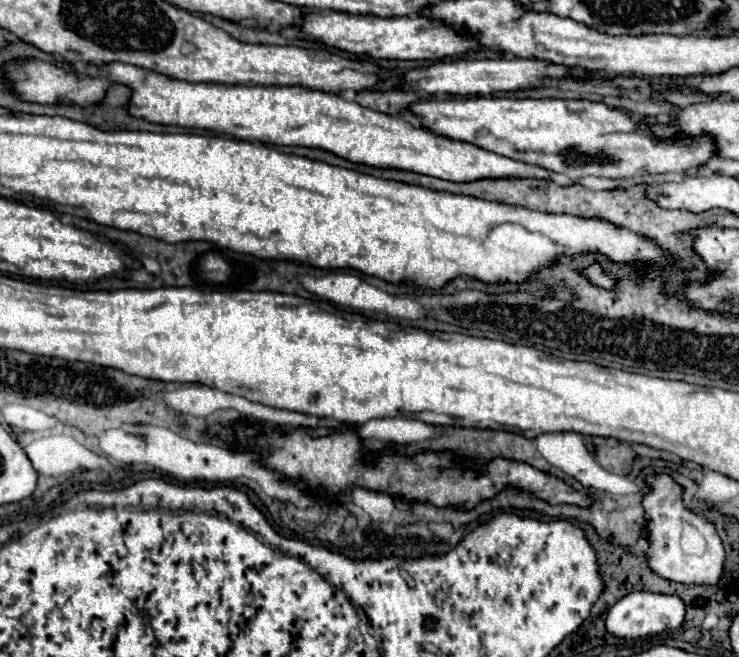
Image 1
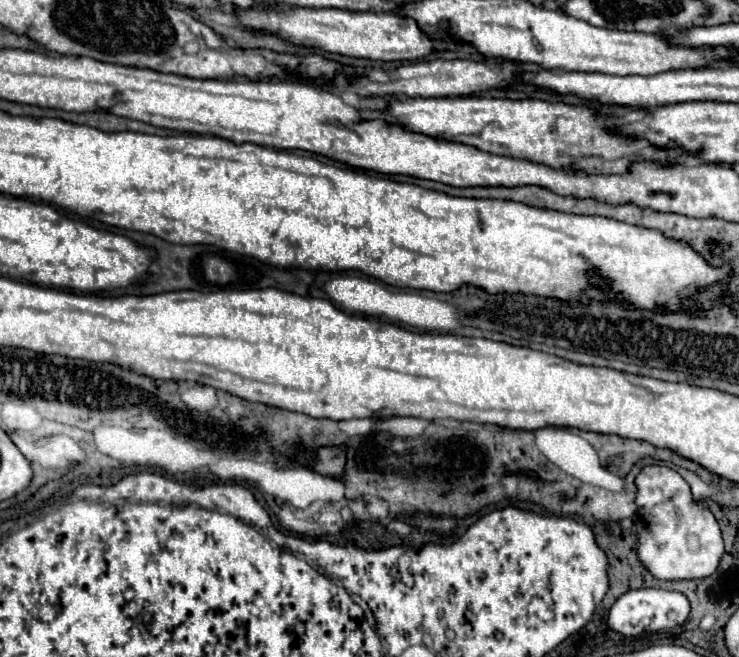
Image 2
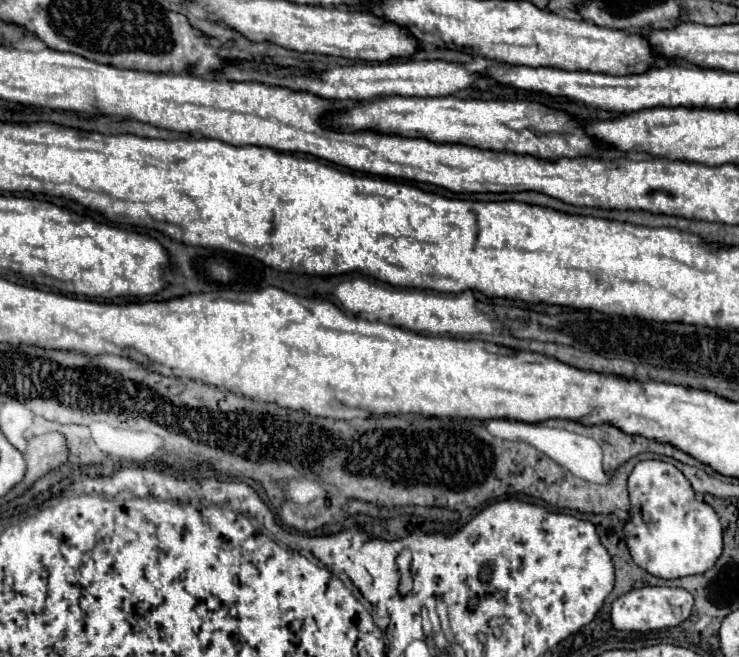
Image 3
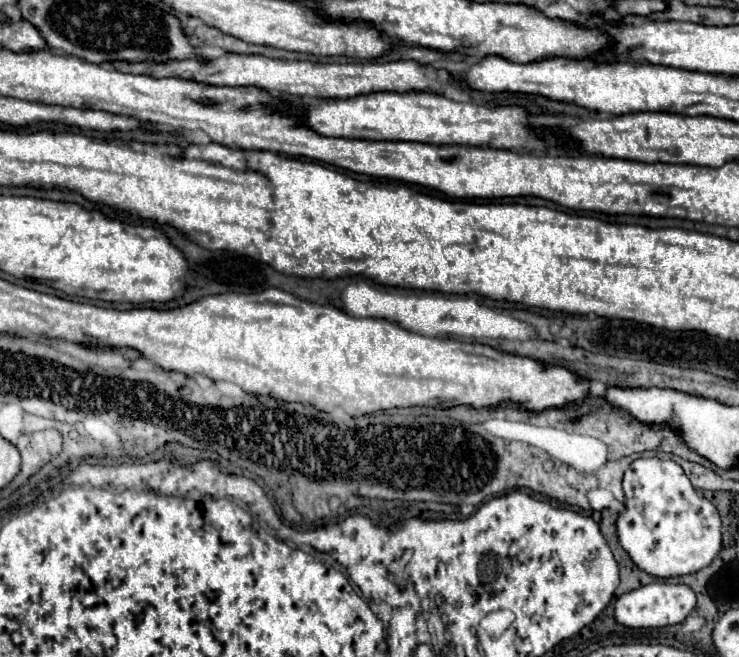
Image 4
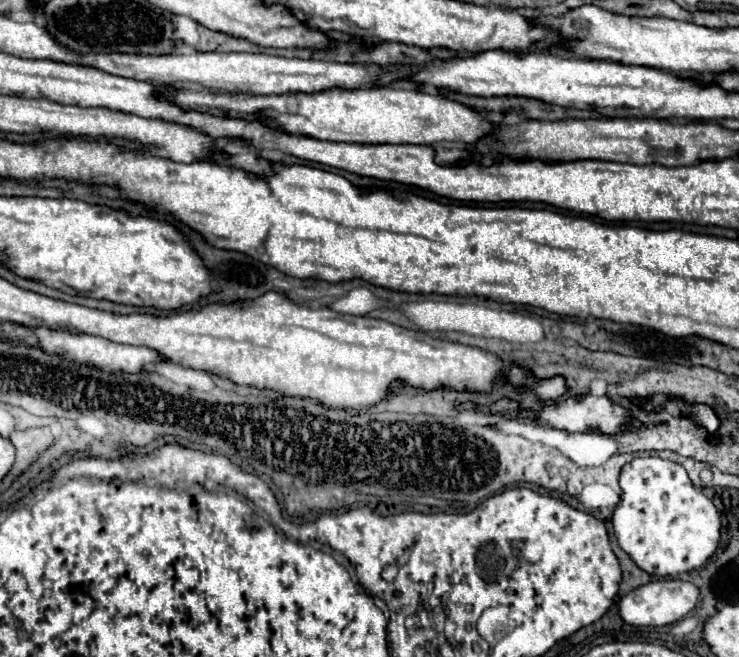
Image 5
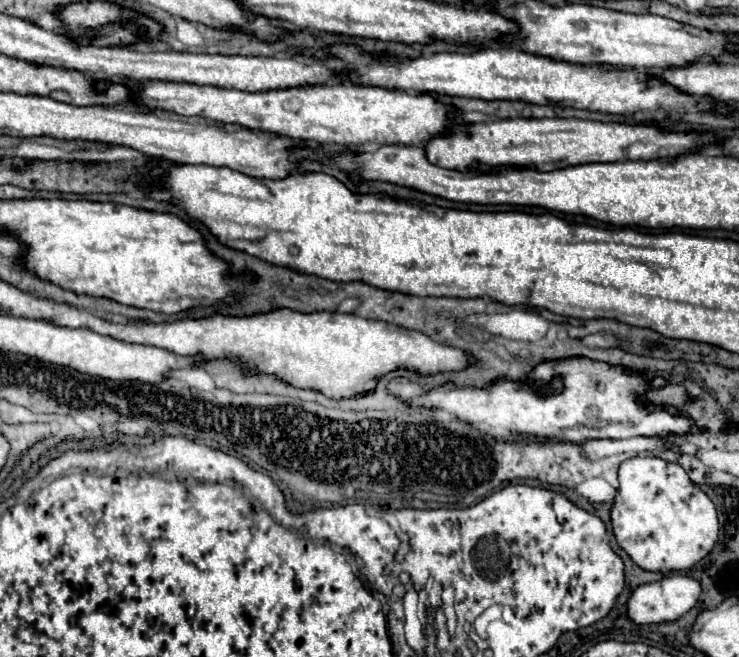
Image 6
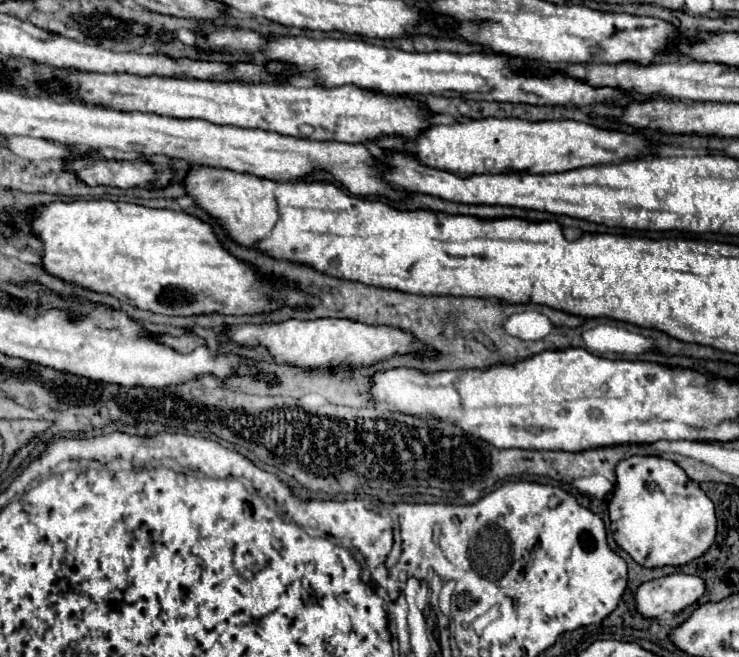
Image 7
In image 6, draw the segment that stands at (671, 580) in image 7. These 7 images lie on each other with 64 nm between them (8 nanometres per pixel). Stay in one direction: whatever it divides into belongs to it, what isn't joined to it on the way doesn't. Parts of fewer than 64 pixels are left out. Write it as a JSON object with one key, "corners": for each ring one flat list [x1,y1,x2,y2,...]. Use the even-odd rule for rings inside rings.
{"corners":[[666,576,658,582,650,582,650,584,642,584,638,586,632,596,626,602,626,614,634,624,662,624,662,622,672,622,678,620,680,616,684,616,690,608,694,608,694,604,698,602,702,588,696,580,688,578,688,576]]}

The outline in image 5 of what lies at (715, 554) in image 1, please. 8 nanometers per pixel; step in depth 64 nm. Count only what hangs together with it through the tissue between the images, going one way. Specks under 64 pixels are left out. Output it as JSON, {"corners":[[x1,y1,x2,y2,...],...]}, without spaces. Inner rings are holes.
{"corners":[[634,458,620,472,622,502,612,522,620,548,644,572,664,578,700,568,718,548,720,516,710,498,696,488,686,470,670,460]]}

